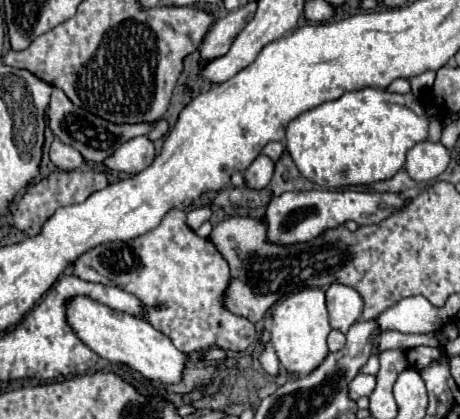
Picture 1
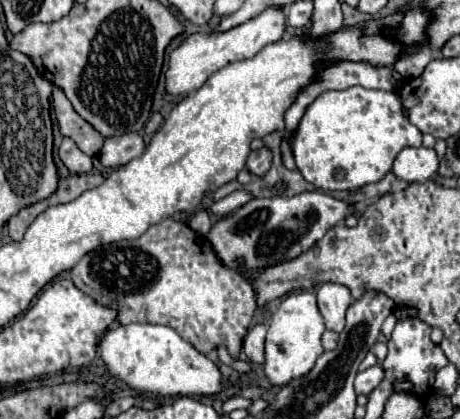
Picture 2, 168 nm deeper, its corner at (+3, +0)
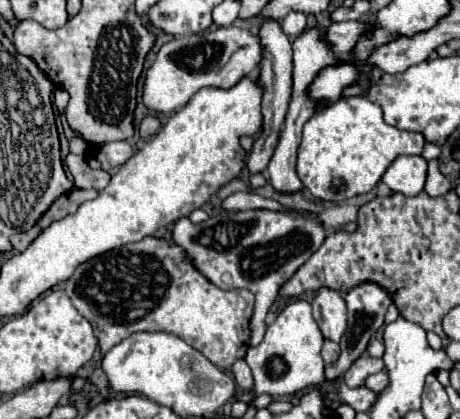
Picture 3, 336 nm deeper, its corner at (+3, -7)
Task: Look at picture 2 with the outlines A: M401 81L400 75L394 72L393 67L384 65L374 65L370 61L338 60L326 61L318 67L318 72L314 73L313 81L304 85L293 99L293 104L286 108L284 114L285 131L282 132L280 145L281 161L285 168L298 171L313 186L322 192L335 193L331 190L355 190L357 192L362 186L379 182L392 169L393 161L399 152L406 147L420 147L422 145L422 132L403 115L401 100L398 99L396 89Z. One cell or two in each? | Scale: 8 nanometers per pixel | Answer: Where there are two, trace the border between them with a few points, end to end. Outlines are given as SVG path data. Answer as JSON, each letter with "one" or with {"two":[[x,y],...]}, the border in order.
{"A":{"two":[[395,91],[370,89],[357,84],[319,95],[306,108],[289,138],[298,170]]}}

